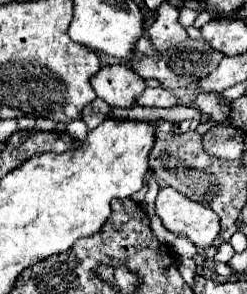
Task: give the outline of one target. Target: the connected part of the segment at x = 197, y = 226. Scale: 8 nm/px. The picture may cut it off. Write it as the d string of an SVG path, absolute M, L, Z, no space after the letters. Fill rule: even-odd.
M161 187L155 199L155 213L165 229L191 239L197 247L211 247L219 235L219 217L207 205L201 205L173 187Z

